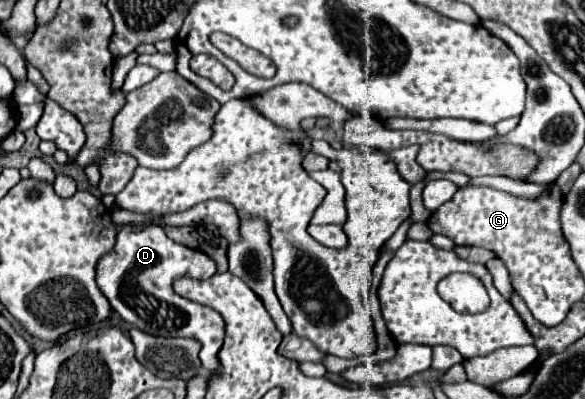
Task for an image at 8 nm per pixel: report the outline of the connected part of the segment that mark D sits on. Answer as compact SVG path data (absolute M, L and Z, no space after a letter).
M130 224L120 226L116 246L98 260L96 282L110 306L132 326L152 336L178 336L194 338L200 342L200 360L208 372L218 366L218 350L224 340L222 316L206 306L198 306L174 294L172 282L178 276L210 278L216 274L216 262L202 250L188 248L170 240L162 228L144 226L136 228Z

